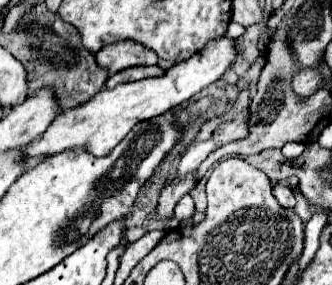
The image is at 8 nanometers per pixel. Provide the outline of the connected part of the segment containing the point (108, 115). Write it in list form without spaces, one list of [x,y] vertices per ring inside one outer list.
[[[223,36],[221,40],[209,42],[201,52],[193,54],[189,60],[177,62],[173,68],[165,72],[165,76],[137,80],[133,84],[119,84],[111,90],[103,88],[89,102],[77,108],[61,110],[57,118],[49,124],[47,132],[39,140],[35,140],[33,144],[21,150],[21,158],[35,158],[35,156],[49,158],[59,152],[75,150],[75,148],[83,148],[93,156],[105,156],[129,134],[129,130],[135,124],[151,120],[155,116],[169,112],[175,106],[185,104],[191,96],[199,94],[209,84],[217,82],[225,74],[225,70],[233,64],[235,54],[237,52],[235,52],[233,40]]]

